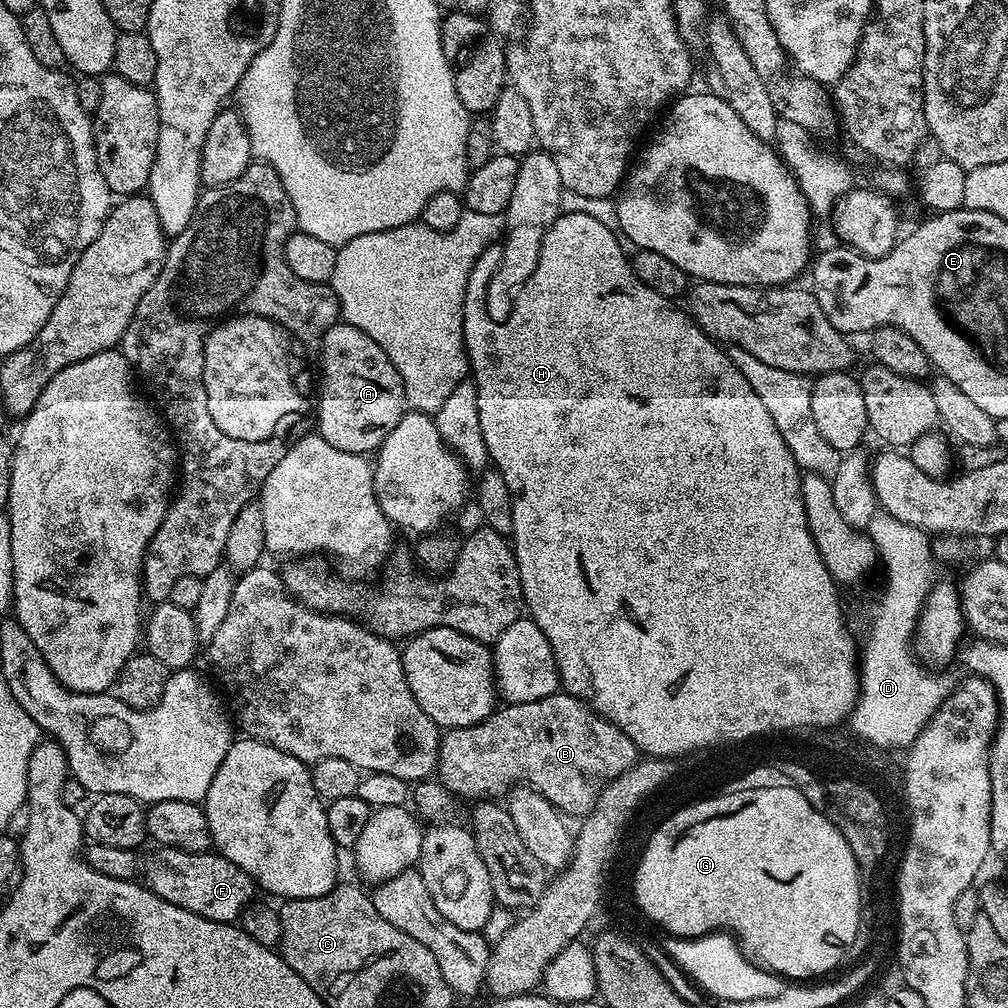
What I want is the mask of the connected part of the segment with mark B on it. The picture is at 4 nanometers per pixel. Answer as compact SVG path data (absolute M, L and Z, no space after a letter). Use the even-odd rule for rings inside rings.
M559 690L537 701L505 703L474 726L447 729L440 737L435 775L453 797L469 796L472 802L503 797L509 788L519 784L531 786L566 814L569 811L584 812L589 808L601 780L628 767L632 756L632 745L616 732L615 726L606 717L599 716L589 704L584 704L576 696Z

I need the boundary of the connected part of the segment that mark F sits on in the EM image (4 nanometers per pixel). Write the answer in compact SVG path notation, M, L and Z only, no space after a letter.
M163 846L155 850L157 852L143 865L143 883L154 894L158 894L158 898L174 902L174 906L182 906L214 922L230 924L245 915L246 909L253 903L252 895L257 895L258 889L254 881L241 868L234 866L234 862L215 850L187 852Z

